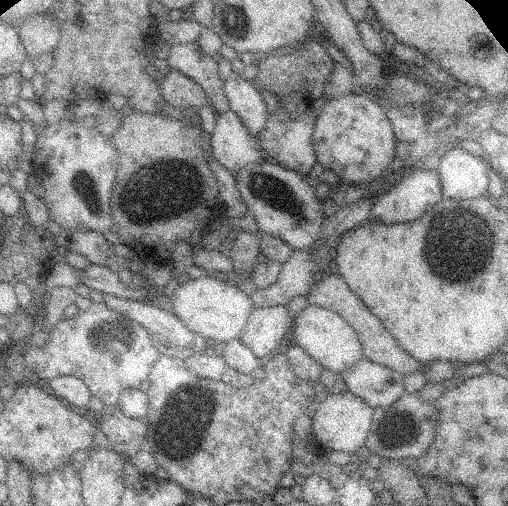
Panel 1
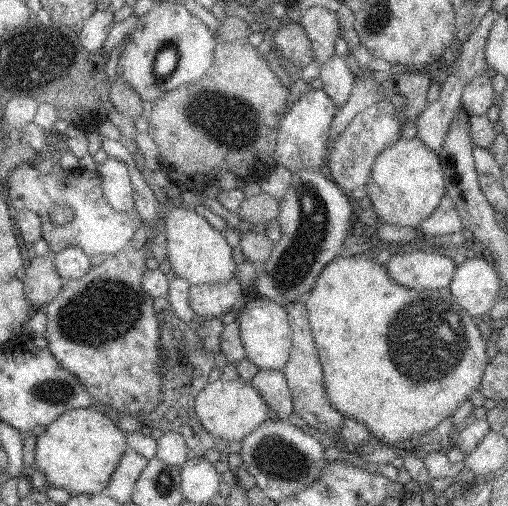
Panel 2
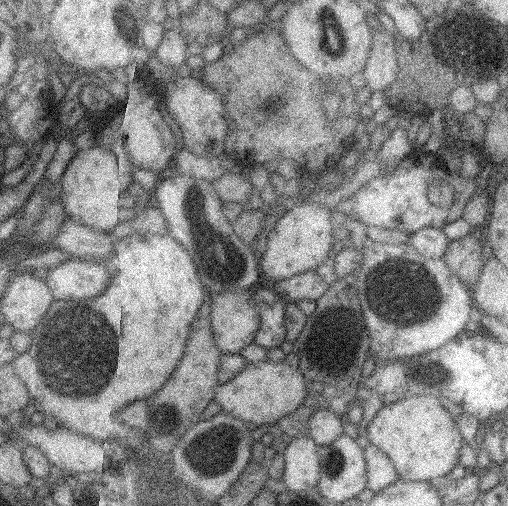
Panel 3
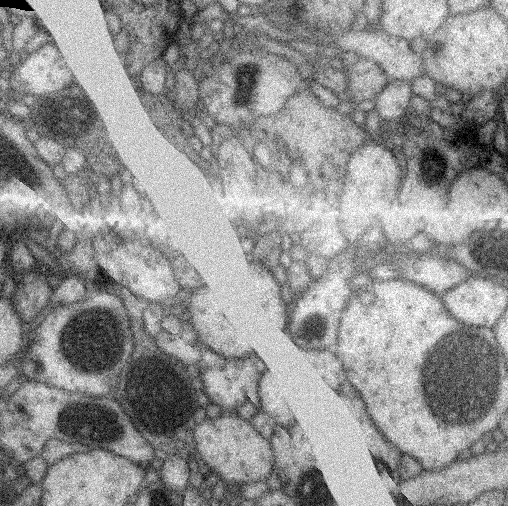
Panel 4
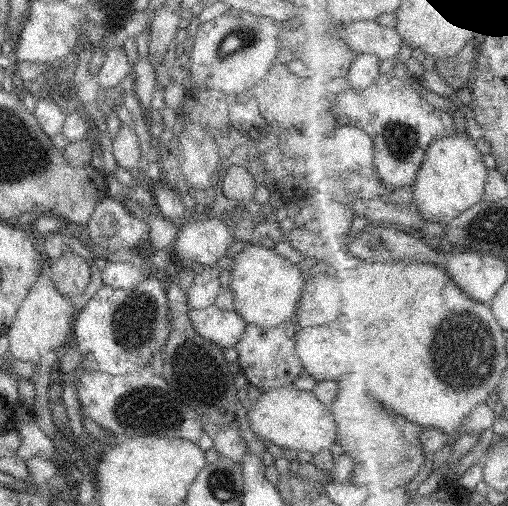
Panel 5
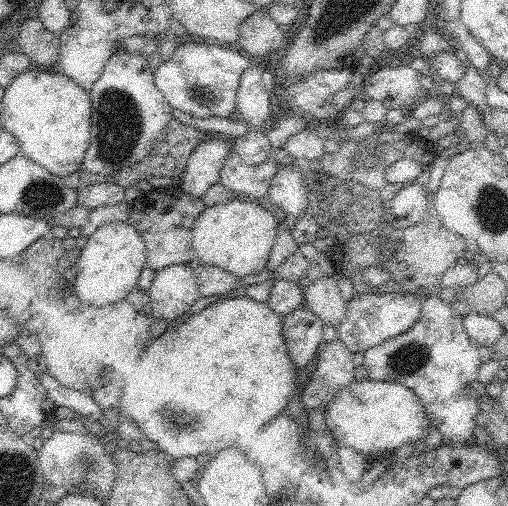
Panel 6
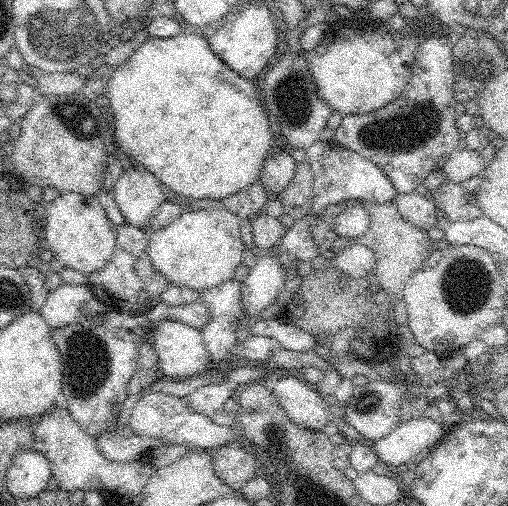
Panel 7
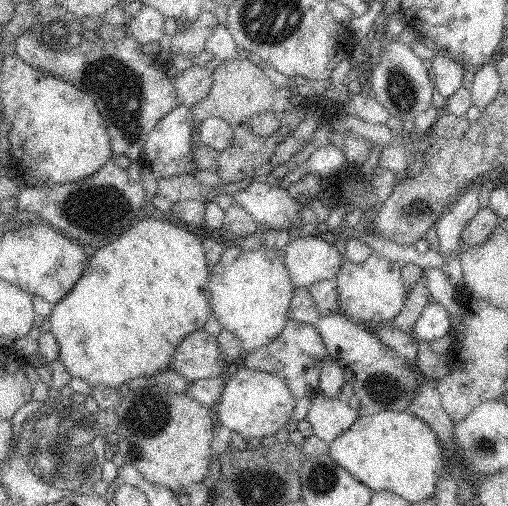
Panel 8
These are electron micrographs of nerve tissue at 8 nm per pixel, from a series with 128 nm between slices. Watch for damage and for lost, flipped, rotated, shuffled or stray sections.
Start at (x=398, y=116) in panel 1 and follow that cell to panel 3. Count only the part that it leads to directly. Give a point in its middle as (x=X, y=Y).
(x=77, y=241)

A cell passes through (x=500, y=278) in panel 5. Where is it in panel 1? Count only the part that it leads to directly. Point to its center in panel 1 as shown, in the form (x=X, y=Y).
(x=418, y=193)

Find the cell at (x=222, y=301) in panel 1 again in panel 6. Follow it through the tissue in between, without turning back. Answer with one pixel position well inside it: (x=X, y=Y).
(x=238, y=233)

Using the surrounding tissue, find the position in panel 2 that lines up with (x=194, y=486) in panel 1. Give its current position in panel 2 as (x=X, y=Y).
(x=65, y=376)

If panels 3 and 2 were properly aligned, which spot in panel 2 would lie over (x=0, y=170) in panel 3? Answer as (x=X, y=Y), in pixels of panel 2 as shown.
(x=506, y=154)

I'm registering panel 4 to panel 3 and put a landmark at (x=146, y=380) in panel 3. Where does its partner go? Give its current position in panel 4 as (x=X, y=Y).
(x=392, y=437)

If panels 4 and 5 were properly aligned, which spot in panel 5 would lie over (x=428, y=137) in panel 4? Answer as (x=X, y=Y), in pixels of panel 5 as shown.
(x=392, y=117)

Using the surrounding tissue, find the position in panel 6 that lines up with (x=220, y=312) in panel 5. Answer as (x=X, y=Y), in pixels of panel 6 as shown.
(x=213, y=180)

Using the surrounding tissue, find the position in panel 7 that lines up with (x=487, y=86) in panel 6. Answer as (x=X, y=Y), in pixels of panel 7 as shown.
(x=454, y=416)

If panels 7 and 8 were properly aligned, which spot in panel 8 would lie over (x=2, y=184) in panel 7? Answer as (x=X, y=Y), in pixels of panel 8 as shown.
(x=223, y=491)

